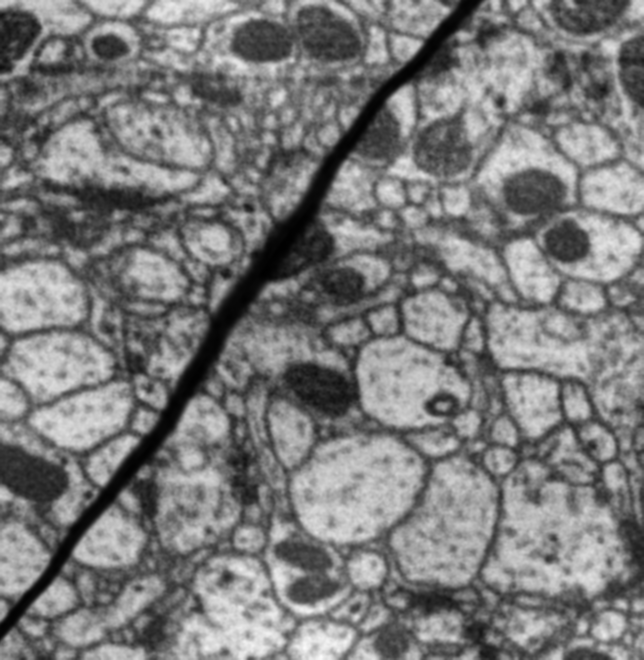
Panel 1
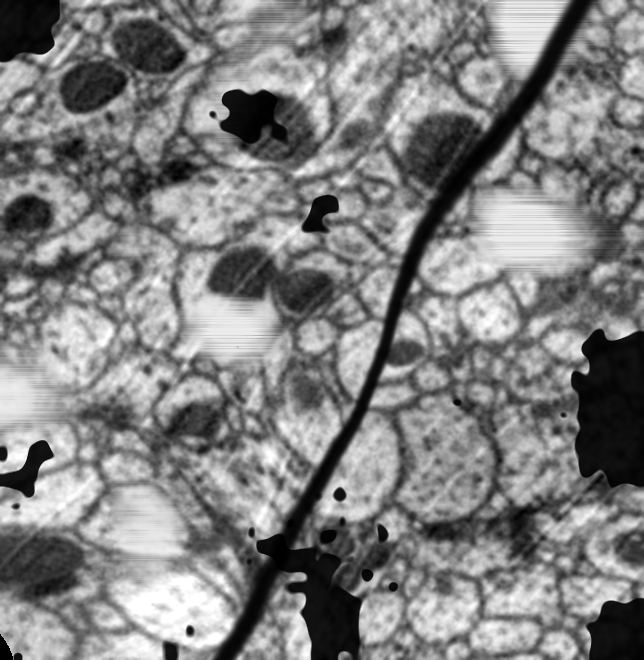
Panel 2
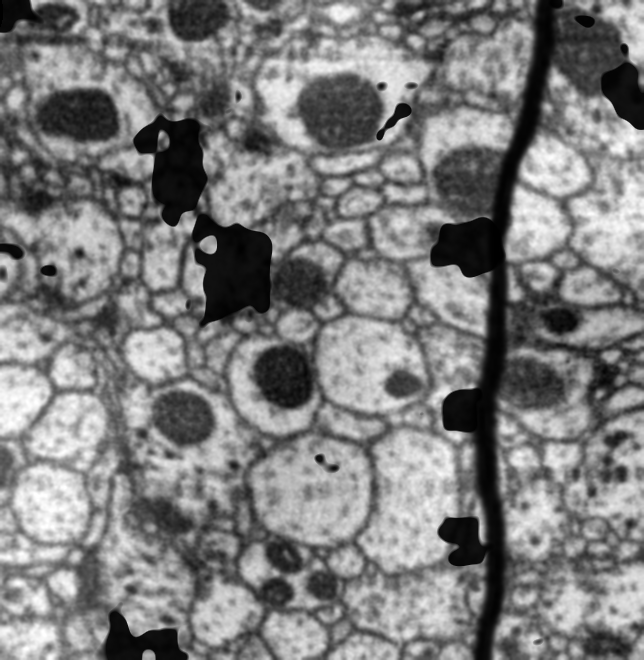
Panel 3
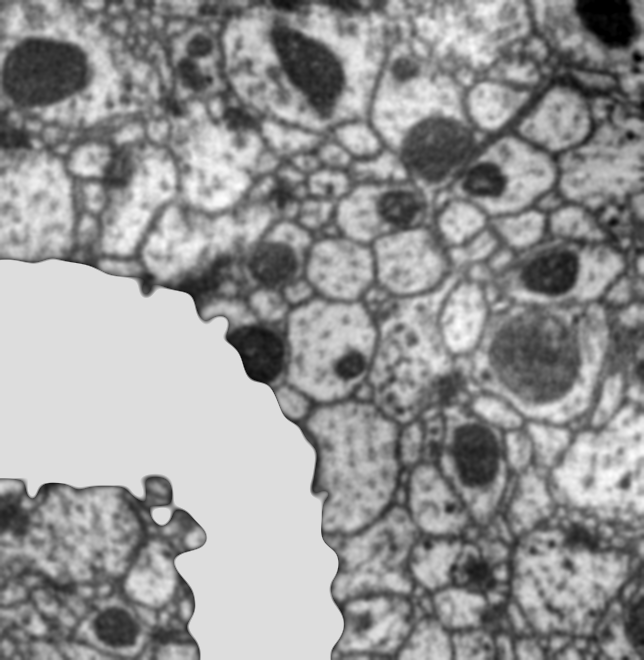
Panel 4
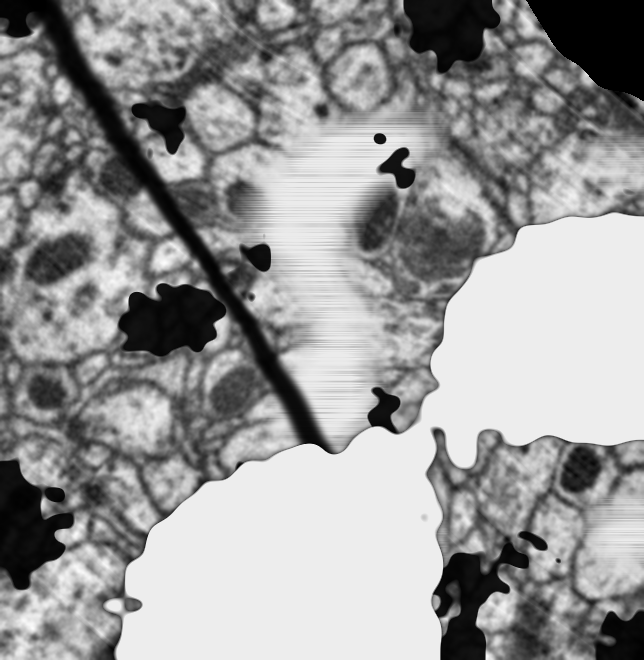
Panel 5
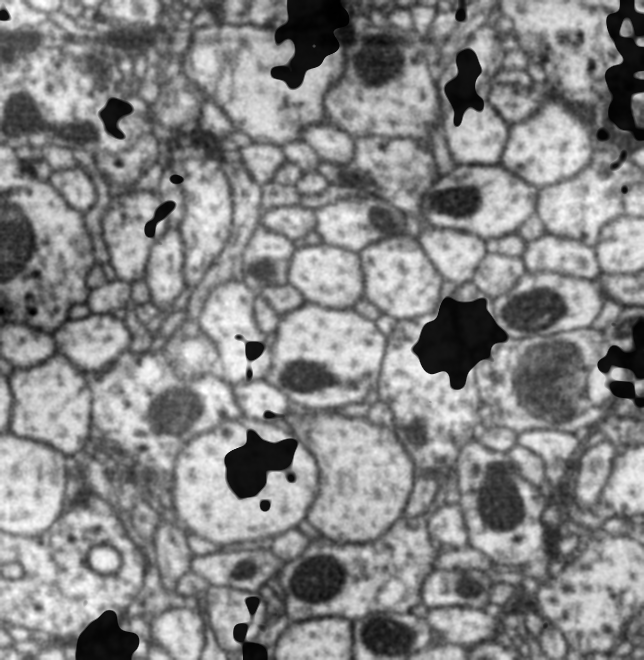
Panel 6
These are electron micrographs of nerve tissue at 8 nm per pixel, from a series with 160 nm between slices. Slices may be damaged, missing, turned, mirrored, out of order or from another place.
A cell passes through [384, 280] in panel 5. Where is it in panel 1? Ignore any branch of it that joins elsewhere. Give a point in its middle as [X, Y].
[533, 400]

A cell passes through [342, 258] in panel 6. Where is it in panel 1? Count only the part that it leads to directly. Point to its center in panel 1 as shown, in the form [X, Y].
[435, 318]

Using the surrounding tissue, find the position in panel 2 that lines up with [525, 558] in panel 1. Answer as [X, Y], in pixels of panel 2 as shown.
[549, 472]

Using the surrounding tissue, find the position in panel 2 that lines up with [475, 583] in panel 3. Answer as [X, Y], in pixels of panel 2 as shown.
[519, 510]

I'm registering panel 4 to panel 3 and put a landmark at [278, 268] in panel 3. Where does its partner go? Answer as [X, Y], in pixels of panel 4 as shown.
[265, 248]

